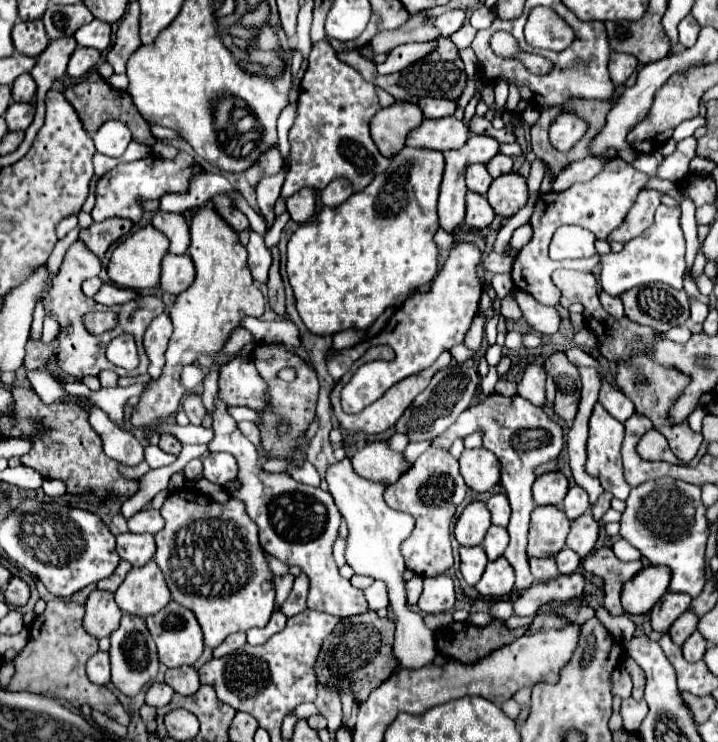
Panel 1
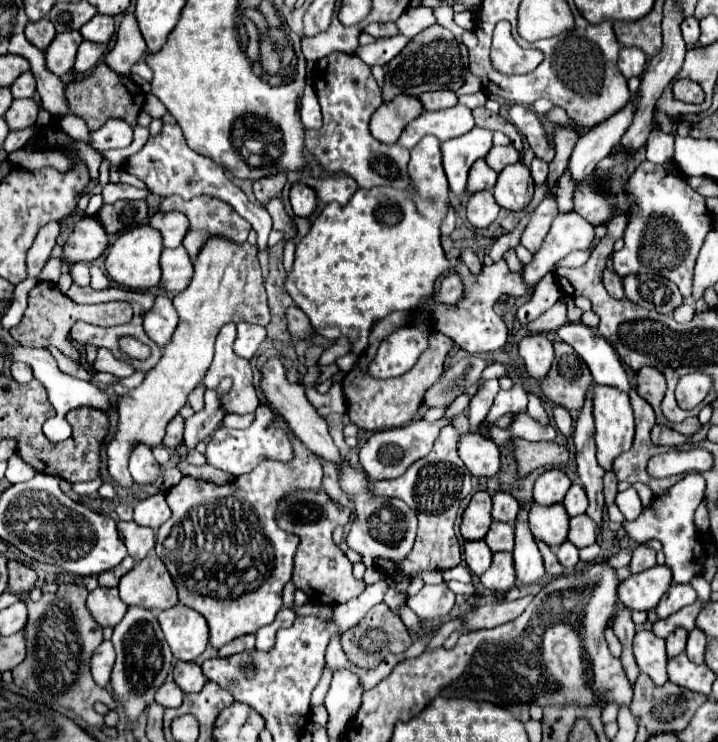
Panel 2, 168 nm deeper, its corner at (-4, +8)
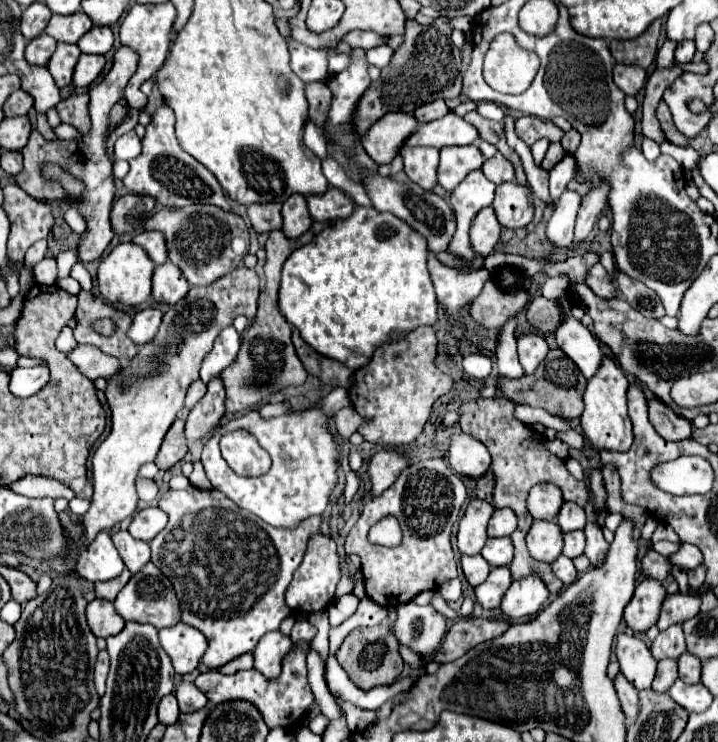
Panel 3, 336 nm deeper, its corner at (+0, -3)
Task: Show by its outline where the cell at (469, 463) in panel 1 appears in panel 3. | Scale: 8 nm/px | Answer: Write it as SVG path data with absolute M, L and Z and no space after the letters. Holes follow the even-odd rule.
M456 431L450 437L448 463L456 473L476 479L488 471L490 453L480 439L472 439L470 433Z

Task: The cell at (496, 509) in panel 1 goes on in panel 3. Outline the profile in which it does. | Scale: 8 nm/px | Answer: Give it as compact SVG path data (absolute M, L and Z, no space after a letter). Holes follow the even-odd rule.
M496 509L488 523L488 537L510 537L518 527L518 519L510 509Z

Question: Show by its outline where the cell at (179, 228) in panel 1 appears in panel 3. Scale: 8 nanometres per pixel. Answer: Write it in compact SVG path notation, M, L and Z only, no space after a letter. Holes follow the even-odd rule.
M144 231L140 235L132 237L132 243L140 245L146 255L154 261L154 265L162 265L166 263L166 241L164 235L160 235L160 231Z

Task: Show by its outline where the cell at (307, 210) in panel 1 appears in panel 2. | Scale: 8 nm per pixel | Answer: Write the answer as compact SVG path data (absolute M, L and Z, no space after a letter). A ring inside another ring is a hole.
M292 184L292 190L290 190L290 204L292 204L292 210L296 216L310 216L314 210L316 210L316 192L314 188L306 186L306 184Z

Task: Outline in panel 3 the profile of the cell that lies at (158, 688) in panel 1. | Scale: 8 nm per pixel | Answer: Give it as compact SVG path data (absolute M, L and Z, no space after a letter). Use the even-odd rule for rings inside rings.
M166 695L162 697L160 705L158 705L158 719L162 725L170 725L170 723L176 723L178 721L178 703L176 703L176 697L174 695Z

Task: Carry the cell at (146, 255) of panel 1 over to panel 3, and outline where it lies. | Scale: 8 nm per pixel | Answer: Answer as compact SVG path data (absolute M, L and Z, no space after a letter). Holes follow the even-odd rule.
M134 243L116 245L102 259L98 273L96 273L96 281L98 281L98 289L100 289L102 299L106 303L126 305L126 307L136 307L136 305L144 303L152 291L152 271L154 271L154 263L146 255L146 251L142 251L142 247L138 247Z

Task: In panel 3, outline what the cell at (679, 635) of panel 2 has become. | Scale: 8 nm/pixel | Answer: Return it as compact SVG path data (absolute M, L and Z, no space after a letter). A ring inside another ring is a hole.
M664 659L662 663L658 663L652 689L656 693L666 693L674 685L676 679L678 679L678 665L676 665L676 661L674 659Z

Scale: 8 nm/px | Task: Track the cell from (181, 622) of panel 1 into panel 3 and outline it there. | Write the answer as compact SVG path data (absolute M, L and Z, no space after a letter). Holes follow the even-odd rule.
M178 623L160 631L160 645L168 653L176 673L186 675L198 667L208 641L198 629L186 623Z

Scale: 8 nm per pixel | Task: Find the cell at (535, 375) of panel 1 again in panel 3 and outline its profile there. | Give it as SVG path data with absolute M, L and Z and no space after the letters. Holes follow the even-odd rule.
M522 333L518 337L518 355L520 355L520 365L524 367L524 373L530 375L538 367L538 363L546 357L548 345L546 339L538 333Z

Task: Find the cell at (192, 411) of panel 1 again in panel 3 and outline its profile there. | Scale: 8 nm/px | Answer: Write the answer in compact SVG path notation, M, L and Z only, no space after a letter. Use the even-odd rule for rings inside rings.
M196 379L196 383L194 385L190 385L188 387L188 395L186 395L186 407L188 409L192 409L202 397L204 397L204 393L206 393L206 385L202 383L202 379Z

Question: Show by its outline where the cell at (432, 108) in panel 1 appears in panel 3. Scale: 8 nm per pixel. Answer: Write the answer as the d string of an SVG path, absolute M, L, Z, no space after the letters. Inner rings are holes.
M436 99L434 103L426 103L426 107L418 107L414 111L414 117L420 121L420 123L428 123L428 121L434 121L434 119L440 119L448 113L450 109L446 107L444 99Z

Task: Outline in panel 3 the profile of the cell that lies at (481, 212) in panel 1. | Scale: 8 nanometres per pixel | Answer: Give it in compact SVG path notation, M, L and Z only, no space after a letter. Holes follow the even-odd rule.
M486 207L476 215L470 229L470 241L472 241L472 249L480 257L488 257L494 251L496 243L500 241L500 223L492 207Z

